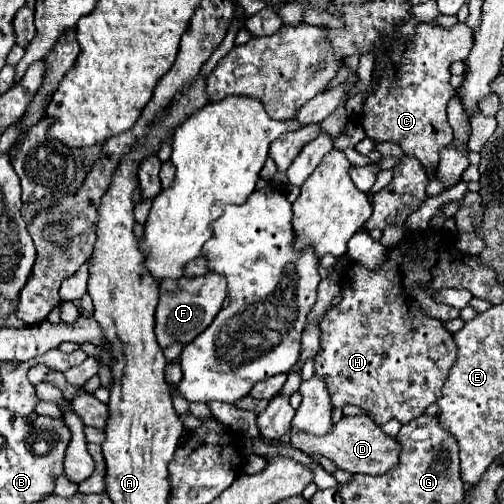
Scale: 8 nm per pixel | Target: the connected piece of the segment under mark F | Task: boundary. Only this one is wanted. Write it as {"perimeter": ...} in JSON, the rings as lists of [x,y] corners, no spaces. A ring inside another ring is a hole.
{"perimeter":[[[206,274],[198,278],[180,278],[180,282],[160,282],[160,300],[156,308],[156,338],[160,348],[174,342],[190,344],[220,312],[226,298],[226,280],[220,274]]]}

